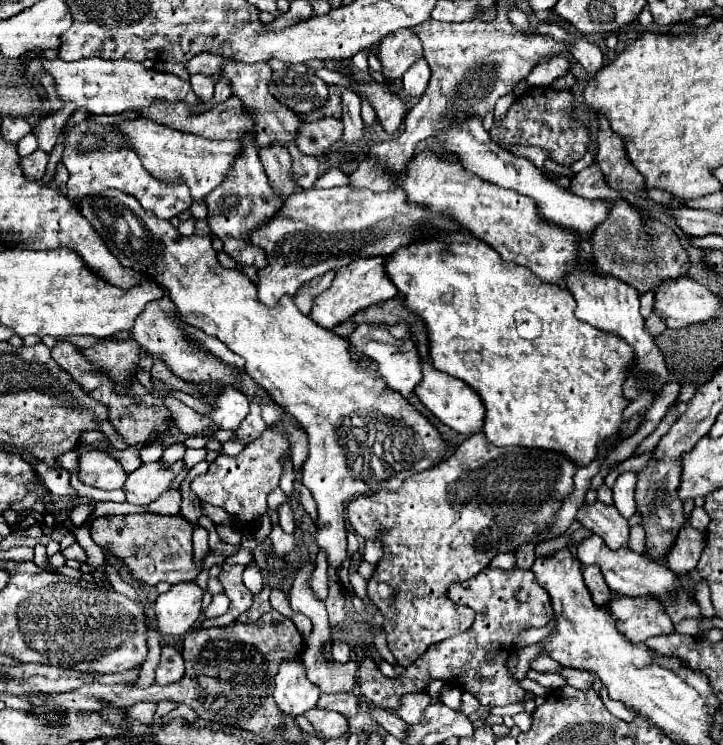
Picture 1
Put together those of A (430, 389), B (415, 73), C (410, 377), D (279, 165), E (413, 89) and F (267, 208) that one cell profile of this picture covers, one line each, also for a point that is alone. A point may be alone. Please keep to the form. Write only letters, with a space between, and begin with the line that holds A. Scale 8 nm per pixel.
A
B E
C
D
F

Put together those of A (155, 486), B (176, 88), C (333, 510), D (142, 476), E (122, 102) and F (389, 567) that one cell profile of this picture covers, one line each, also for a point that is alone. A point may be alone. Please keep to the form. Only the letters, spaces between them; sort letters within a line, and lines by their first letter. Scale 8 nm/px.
A D
B E
C
F

